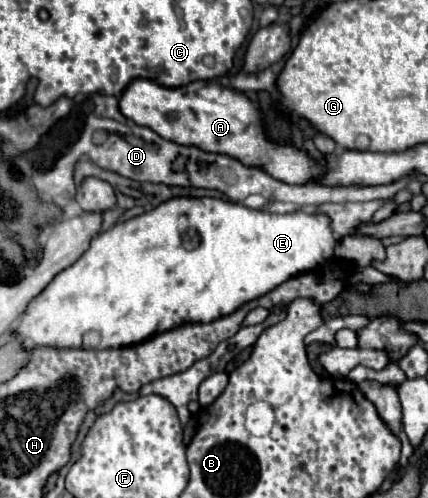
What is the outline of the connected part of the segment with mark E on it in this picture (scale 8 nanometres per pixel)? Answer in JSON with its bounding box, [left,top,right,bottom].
[17,197,335,349]

